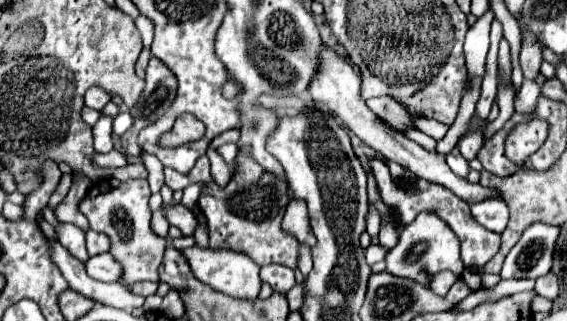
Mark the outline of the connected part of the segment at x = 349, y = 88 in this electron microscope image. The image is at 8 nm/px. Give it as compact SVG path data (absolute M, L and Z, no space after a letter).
M321 45L321 51L319 51L319 57L317 57L317 71L307 87L309 95L325 105L333 115L337 115L365 145L369 145L371 149L375 149L379 155L383 155L387 161L395 161L399 163L401 167L409 169L411 173L415 173L417 179L425 179L425 181L433 181L437 185L443 185L445 189L453 191L457 197L461 197L463 201L467 201L469 205L477 203L477 201L485 201L487 197L489 199L503 199L501 193L497 189L489 189L489 187L483 187L481 183L469 183L465 181L463 177L455 175L441 153L435 153L435 151L427 151L425 147L421 147L419 143L407 139L403 133L399 133L397 129L391 129L389 125L385 125L385 121L379 121L379 117L375 117L375 113L371 113L371 109L365 105L365 101L361 99L359 95L359 87L361 87L361 75L359 71L343 57L339 57L329 45Z

